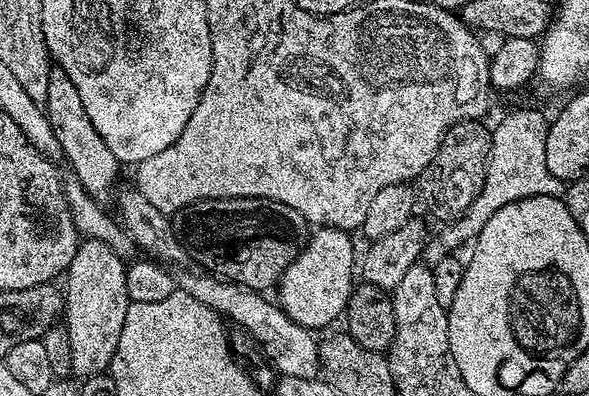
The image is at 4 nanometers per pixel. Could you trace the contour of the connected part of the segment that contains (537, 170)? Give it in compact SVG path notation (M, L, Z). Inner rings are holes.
M515 110L507 114L491 130L491 155L487 161L487 175L483 187L477 192L473 204L459 218L440 225L439 231L432 233L423 248L422 261L433 264L437 260L445 260L456 253L458 246L474 243L481 228L489 224L489 216L497 212L497 208L505 208L505 204L513 204L522 198L533 196L560 197L564 193L565 184L553 172L549 172L549 164L545 164L545 144L547 143L548 115L539 110Z

